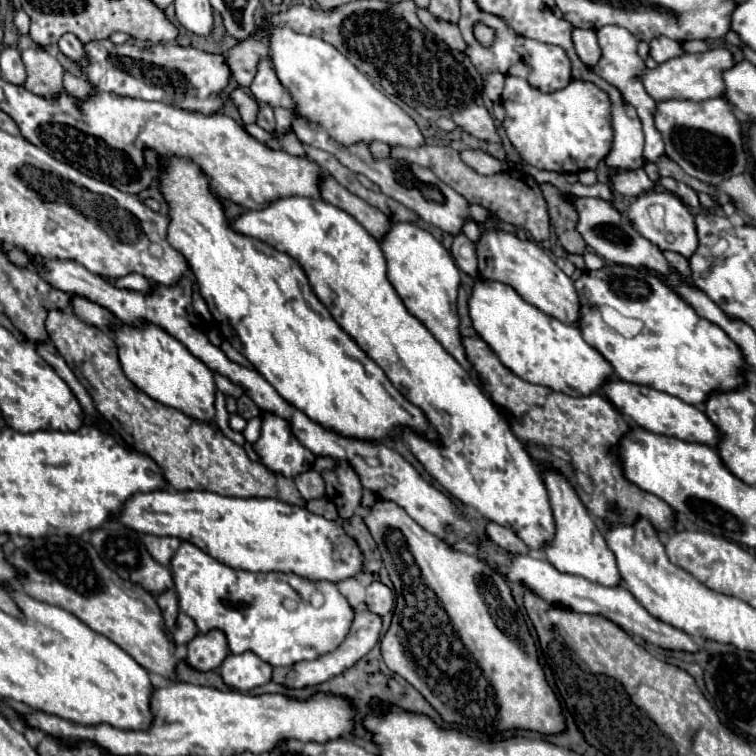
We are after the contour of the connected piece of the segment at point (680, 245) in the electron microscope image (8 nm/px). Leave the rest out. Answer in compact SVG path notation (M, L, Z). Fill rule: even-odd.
M650 191L638 197L628 211L628 219L632 227L644 235L648 241L656 243L662 251L676 251L684 255L686 259L694 255L694 249L698 249L698 233L694 225L694 215L688 211L688 207L672 193L668 191Z

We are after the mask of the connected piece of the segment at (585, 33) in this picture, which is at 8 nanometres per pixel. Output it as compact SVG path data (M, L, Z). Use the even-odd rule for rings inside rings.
M574 29L572 31L572 43L574 43L576 55L580 57L580 61L584 65L594 67L598 63L600 47L598 47L596 33L592 29Z

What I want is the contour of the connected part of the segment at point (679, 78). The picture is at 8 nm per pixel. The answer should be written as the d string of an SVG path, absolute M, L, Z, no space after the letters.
M712 49L706 53L684 53L680 57L674 57L666 63L660 63L654 69L642 69L638 73L642 85L646 87L646 93L654 101L666 101L666 99L690 99L690 101L704 101L710 97L720 97L724 93L724 79L722 71L732 67L734 59L728 49Z

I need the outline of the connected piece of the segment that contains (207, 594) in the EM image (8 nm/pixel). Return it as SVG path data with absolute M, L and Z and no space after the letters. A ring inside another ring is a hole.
M184 541L176 555L170 561L170 571L174 577L174 591L178 593L180 611L184 611L196 625L200 635L206 635L212 629L220 629L228 639L230 653L252 651L262 661L272 667L290 667L298 661L312 661L324 653L334 651L344 637L348 635L352 623L352 607L344 595L330 581L310 581L298 577L294 573L252 573L252 571L236 571L208 553L200 551L196 545ZM320 591L324 595L322 607L314 607L310 603L310 595Z

